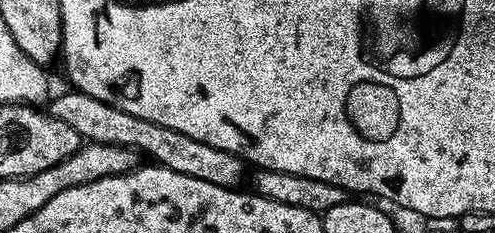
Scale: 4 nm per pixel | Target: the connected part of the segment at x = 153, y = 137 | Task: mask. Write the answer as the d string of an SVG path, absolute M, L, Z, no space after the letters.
M68 88L65 94L60 94L55 98L56 95L47 103L47 113L53 118L62 120L62 124L70 124L70 128L74 128L74 132L78 132L81 139L98 144L114 144L122 148L130 148L135 150L137 155L144 157L145 154L148 157L145 159L151 160L157 166L165 166L174 172L182 172L182 176L194 176L194 180L206 180L206 184L218 184L229 188L241 185L240 181L244 178L246 163L237 154L222 152L222 148L210 148L210 144L190 140L190 136L182 132L174 132L174 128L162 128L162 124L154 124L154 120L142 120L138 116L130 116L130 112L122 112L122 108L114 108L102 100L94 100L94 96L86 96L81 90L75 88Z

